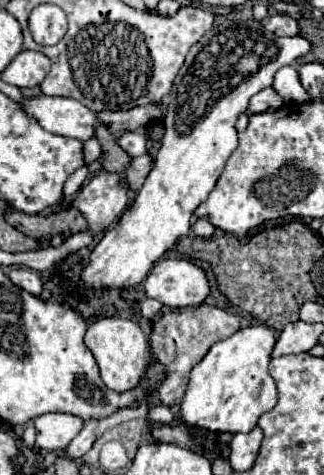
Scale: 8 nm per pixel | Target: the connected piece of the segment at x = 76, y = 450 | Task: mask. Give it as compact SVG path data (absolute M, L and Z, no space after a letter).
M91 419L91 421L87 421L85 425L83 425L83 429L81 429L81 433L67 445L67 449L63 451L65 453L65 457L69 457L69 459L79 459L79 457L83 457L89 449L91 449L91 445L93 445L93 441L95 441L95 427L97 427L97 423L99 421L95 421L95 419Z

